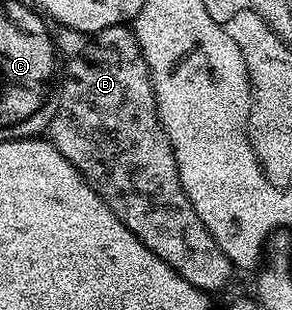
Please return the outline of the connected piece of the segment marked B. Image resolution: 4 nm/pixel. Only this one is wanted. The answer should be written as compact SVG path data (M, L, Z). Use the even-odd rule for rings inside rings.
M128 25L103 28L92 35L90 44L79 56L68 59L59 82L57 107L47 131L48 141L85 177L85 183L119 216L119 220L159 260L166 262L187 284L206 292L221 290L233 278L233 261L215 244L215 236L207 232L203 220L195 212L179 176L171 140L161 123L153 81L147 60L139 48L139 40Z

